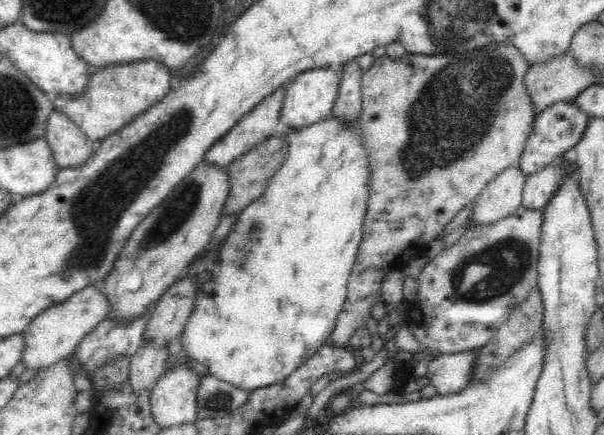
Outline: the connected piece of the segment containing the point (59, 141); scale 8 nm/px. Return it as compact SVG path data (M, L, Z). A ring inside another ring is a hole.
M57 110L49 115L45 138L60 169L81 167L94 150L94 142L65 113Z

